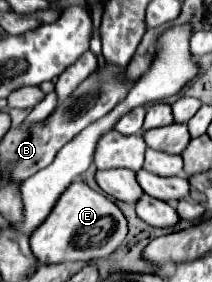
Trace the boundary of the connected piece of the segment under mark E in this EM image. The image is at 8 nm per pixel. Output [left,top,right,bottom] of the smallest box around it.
[29,182,127,262]

